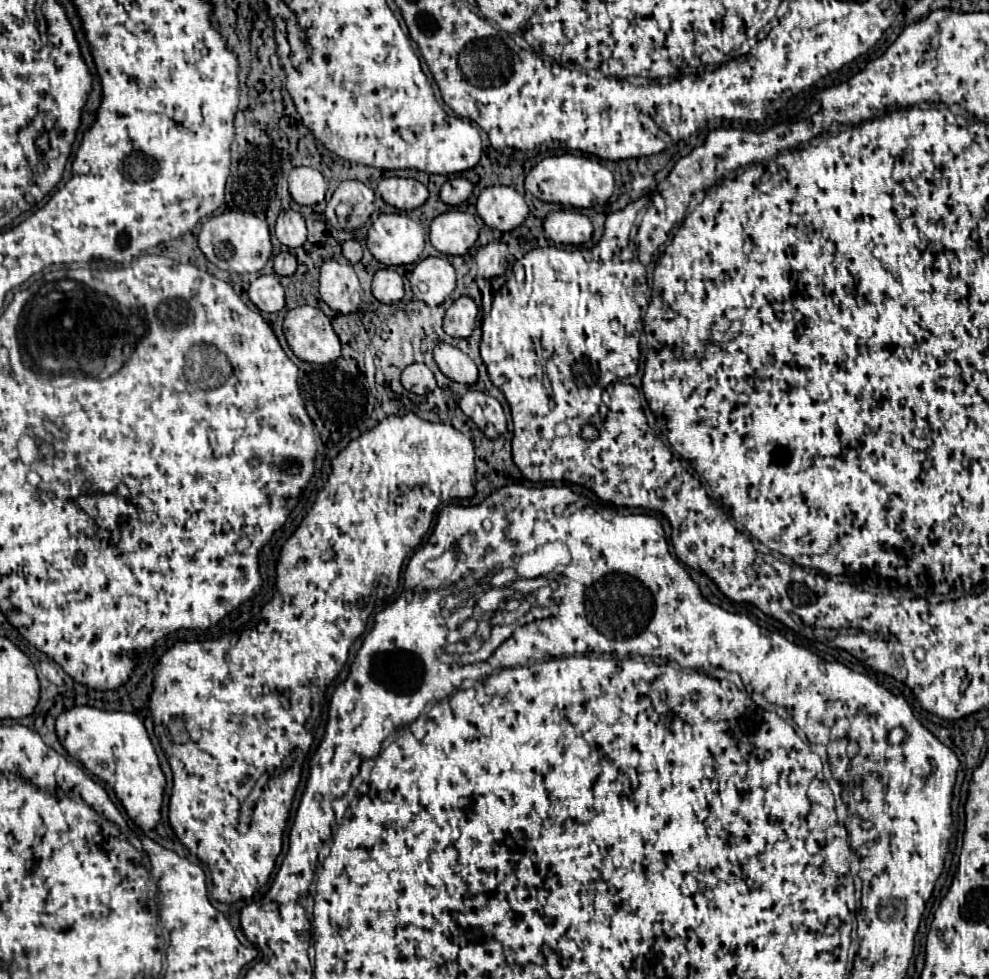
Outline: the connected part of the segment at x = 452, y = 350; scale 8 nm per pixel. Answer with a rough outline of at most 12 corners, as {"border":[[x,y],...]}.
{"border":[[439,342],[435,362],[453,382],[477,382],[475,362],[459,348]]}

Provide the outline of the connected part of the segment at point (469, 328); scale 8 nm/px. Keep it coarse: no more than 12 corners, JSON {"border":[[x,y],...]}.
{"border":[[461,296],[445,312],[443,330],[469,338],[477,304]]}

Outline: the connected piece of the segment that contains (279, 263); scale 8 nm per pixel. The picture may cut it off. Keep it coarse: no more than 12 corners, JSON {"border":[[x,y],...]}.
{"border":[[291,252],[275,256],[275,274],[291,276],[297,258]]}

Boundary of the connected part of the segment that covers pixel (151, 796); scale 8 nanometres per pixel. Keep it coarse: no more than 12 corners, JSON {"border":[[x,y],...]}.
{"border":[[75,706],[57,718],[69,756],[153,830],[165,776],[145,724]]}

